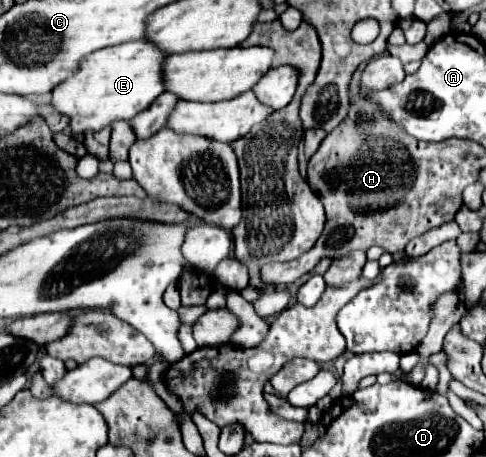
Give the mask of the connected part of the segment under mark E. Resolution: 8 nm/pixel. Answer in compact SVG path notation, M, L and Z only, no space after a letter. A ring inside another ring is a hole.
M134 40L96 50L80 60L76 74L52 90L50 106L56 114L68 116L68 128L72 136L84 136L86 132L98 132L106 126L112 126L118 120L130 120L164 92L164 80L160 72L164 58L166 54L146 40Z

